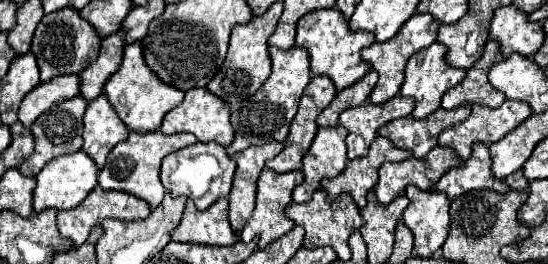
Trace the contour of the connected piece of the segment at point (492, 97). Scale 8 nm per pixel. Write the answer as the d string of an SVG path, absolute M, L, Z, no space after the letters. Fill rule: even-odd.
M489 38L485 42L483 54L477 60L477 64L473 64L473 68L467 70L465 80L443 96L441 108L453 110L453 108L459 108L465 104L471 104L471 106L479 104L479 106L489 106L489 108L501 106L505 102L505 94L491 88L491 84L487 80L487 72L495 64L497 56L499 56L499 44Z

